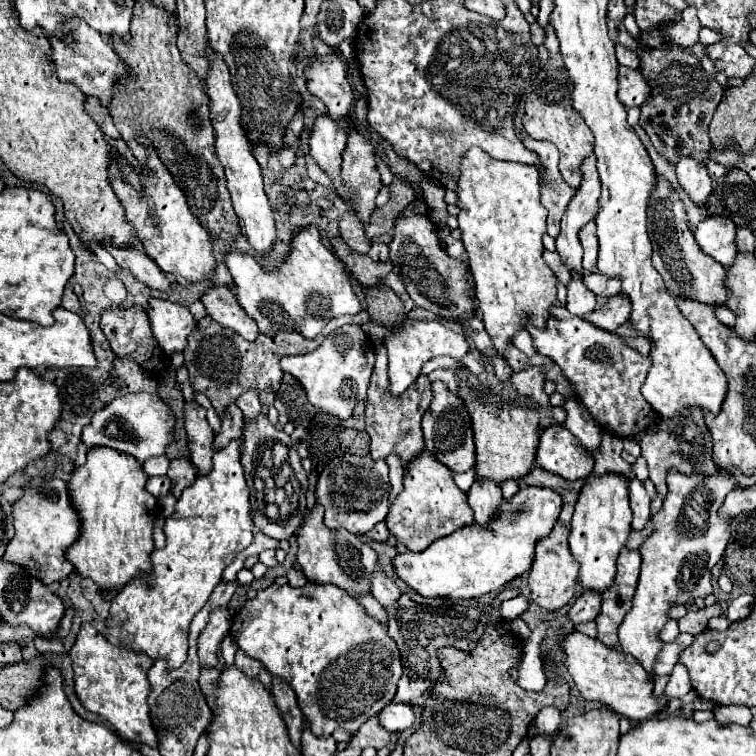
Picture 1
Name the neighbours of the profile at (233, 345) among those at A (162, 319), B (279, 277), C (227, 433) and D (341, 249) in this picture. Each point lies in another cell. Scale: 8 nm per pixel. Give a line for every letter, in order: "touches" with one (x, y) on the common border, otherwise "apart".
A: touches (188, 336)
B: touches (290, 331)
C: touches (227, 408)
D: apart

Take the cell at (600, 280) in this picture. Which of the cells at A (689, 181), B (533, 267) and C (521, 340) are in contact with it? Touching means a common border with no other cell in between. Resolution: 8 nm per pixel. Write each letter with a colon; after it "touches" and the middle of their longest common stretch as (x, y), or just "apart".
A: apart
B: apart
C: apart

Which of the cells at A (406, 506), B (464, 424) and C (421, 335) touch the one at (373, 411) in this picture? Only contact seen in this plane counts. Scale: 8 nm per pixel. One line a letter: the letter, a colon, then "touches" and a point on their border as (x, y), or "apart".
A: touches (412, 457)
B: touches (423, 416)
C: touches (404, 391)

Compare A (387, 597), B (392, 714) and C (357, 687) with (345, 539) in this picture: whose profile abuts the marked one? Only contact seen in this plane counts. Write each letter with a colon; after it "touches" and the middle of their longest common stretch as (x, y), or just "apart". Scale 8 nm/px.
A: touches (370, 578)
B: apart
C: touches (336, 586)

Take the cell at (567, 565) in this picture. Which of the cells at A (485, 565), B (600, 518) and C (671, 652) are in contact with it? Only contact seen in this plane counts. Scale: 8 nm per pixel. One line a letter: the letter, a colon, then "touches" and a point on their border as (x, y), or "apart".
A: touches (536, 545)
B: touches (573, 557)
C: apart

